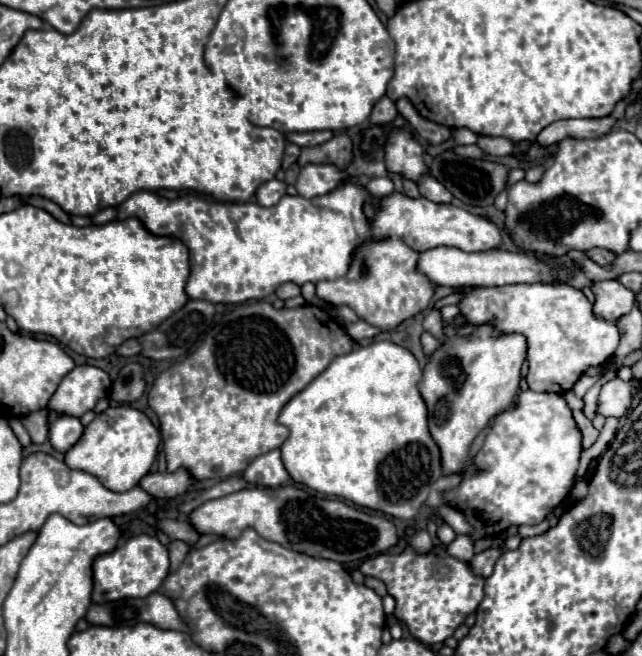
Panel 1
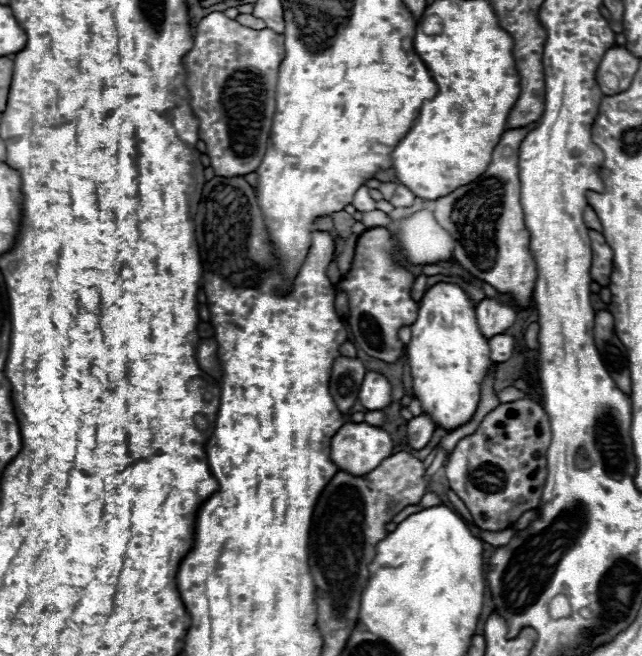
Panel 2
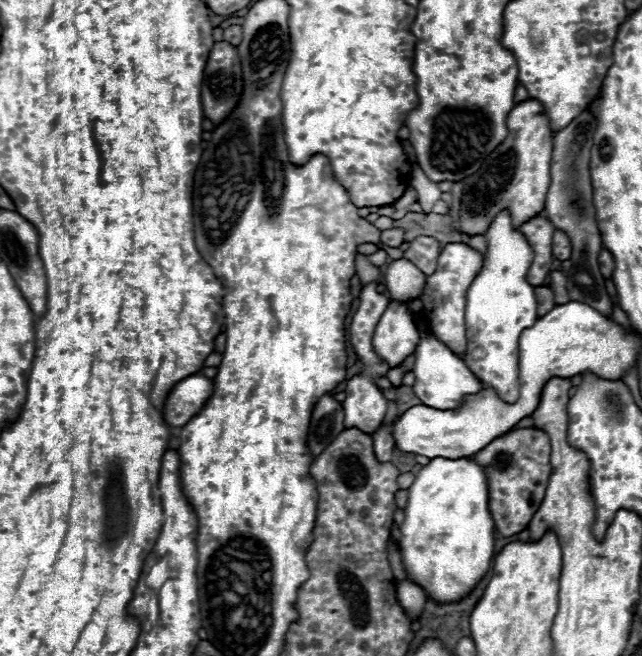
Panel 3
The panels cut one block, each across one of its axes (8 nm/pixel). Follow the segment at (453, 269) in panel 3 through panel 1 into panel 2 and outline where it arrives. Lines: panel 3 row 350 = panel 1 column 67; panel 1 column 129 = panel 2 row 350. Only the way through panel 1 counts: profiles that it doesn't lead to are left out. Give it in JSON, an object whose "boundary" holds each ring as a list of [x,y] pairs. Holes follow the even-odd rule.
{"boundary":[[[438,282],[432,288],[426,290],[426,294],[418,302],[418,318],[410,326],[412,338],[406,346],[408,354],[408,364],[412,370],[412,386],[414,394],[422,402],[422,410],[432,414],[432,420],[436,426],[444,426],[448,430],[454,430],[462,424],[466,424],[480,402],[480,388],[486,378],[486,372],[492,364],[488,358],[488,340],[480,334],[478,322],[476,322],[476,308],[474,302],[468,298],[468,294],[458,286],[458,284],[448,284],[448,282]]]}

